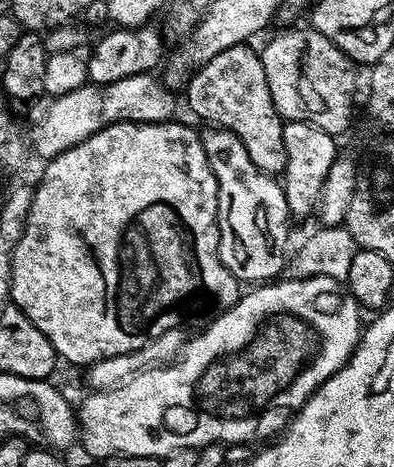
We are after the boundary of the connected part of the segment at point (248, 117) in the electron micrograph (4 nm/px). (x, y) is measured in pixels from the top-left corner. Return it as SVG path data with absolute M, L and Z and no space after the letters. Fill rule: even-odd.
M245 43L218 52L187 78L188 105L209 126L228 129L242 141L251 162L271 175L283 174L286 167L284 146L284 121L270 99L266 71L259 52Z

